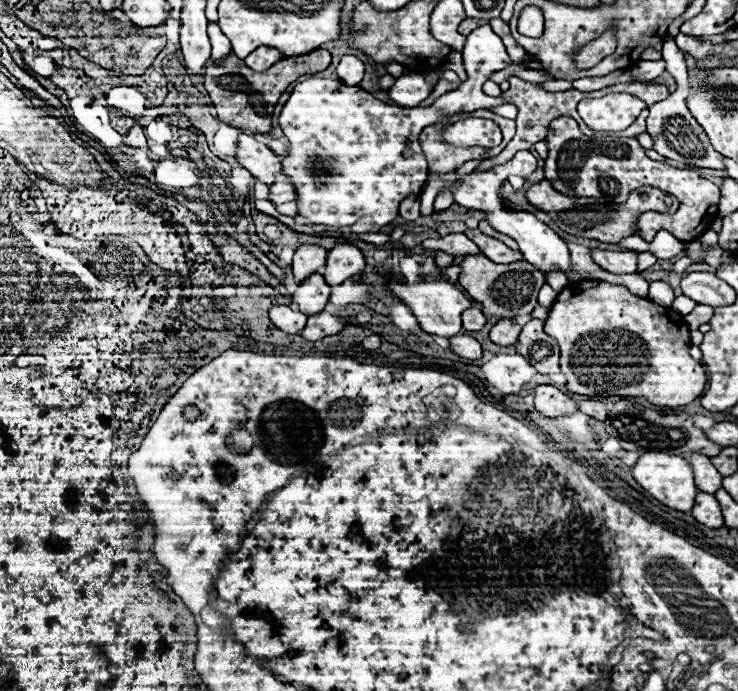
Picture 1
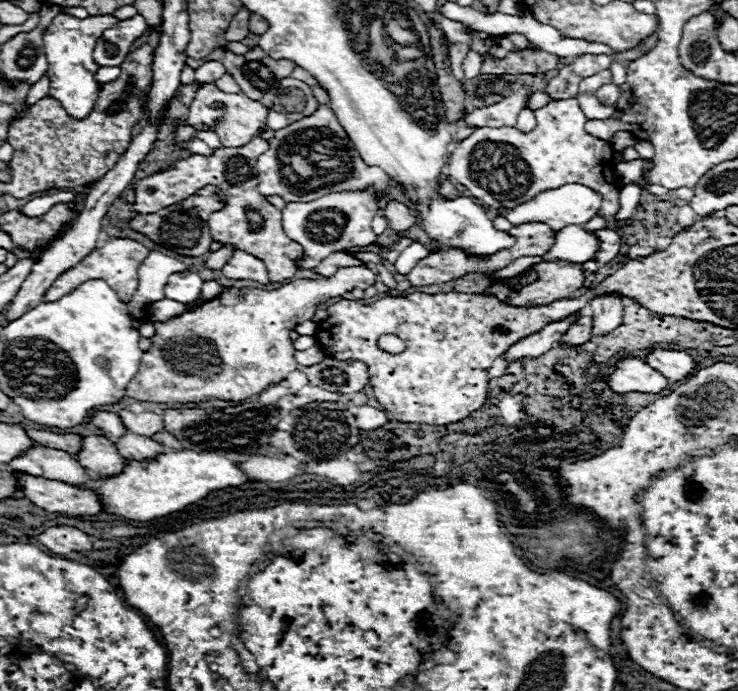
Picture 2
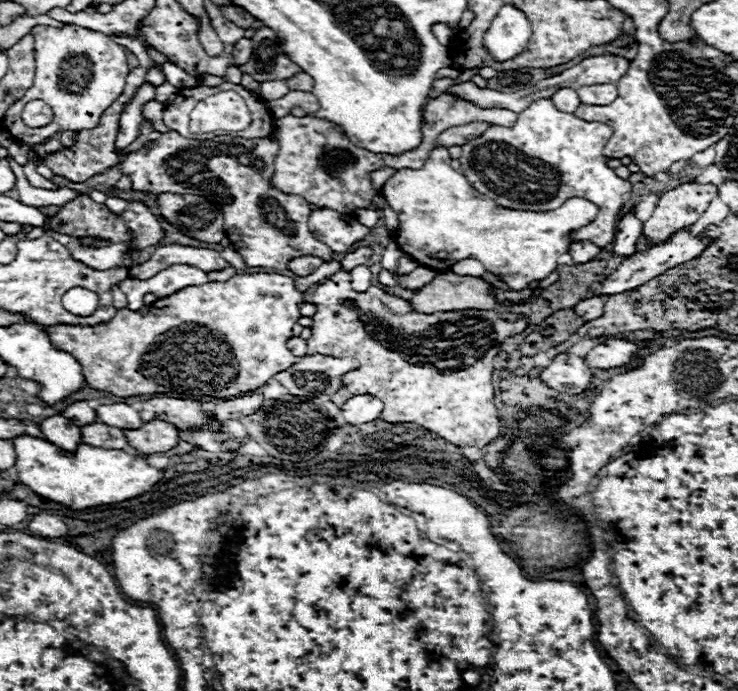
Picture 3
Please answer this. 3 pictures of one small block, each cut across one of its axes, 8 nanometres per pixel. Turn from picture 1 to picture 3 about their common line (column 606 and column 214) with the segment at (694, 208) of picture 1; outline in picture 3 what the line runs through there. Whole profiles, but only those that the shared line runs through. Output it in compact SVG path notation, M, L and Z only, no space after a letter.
M170 130L162 134L158 140L150 142L138 152L130 152L124 156L120 170L122 174L130 176L132 190L138 192L150 192L150 194L162 194L162 192L174 192L174 194L196 194L210 198L216 204L222 204L224 212L224 226L228 232L228 240L236 252L242 254L242 260L248 268L272 268L272 270L286 270L288 260L296 256L320 256L326 262L332 258L332 252L326 244L316 240L312 232L308 230L308 218L310 218L310 204L292 194L284 194L278 190L272 190L268 184L268 178L274 170L274 158L278 152L278 140L240 140L234 136L214 136L212 140L188 140L180 136L178 132Z

